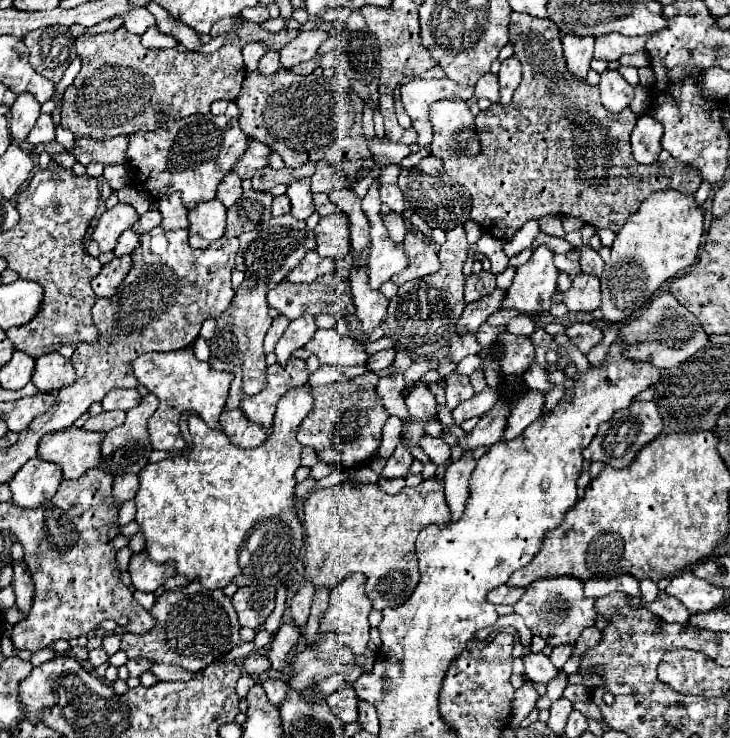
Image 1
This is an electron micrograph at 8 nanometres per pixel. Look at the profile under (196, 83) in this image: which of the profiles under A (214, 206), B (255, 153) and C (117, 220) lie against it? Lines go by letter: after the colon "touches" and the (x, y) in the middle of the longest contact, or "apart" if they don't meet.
A: apart
B: apart
C: apart

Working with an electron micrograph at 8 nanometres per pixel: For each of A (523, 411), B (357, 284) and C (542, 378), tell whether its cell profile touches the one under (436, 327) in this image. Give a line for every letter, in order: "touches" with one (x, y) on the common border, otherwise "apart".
A: apart
B: touches (386, 312)
C: apart

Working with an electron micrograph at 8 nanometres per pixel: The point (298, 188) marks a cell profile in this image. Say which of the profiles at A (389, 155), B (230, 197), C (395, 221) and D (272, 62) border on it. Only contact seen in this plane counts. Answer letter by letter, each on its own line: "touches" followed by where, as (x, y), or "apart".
A: apart
B: apart
C: apart
D: apart

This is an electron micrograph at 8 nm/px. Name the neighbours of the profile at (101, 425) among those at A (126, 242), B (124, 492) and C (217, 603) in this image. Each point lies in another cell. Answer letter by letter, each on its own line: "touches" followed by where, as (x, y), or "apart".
A: apart
B: apart
C: apart

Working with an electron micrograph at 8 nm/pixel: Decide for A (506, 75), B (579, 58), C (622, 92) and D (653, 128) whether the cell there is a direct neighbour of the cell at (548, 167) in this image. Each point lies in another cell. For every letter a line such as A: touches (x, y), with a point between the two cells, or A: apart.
A: touches (517, 86)
B: touches (565, 64)
C: touches (605, 107)
D: touches (631, 148)

